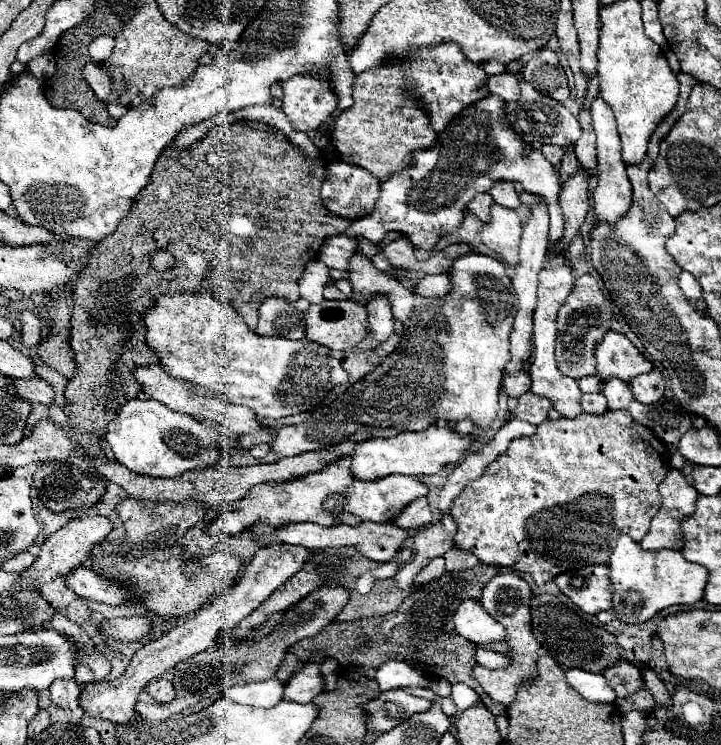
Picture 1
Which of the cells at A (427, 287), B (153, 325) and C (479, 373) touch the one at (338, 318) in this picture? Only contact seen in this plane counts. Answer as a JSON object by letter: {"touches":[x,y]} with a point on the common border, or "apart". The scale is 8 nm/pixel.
{"A":"apart","B":{"touches":[326,346]},"C":{"touches":[358,300]}}

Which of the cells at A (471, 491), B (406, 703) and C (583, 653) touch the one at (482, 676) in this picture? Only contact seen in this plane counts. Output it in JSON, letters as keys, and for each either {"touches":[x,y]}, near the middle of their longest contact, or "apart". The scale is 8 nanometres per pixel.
{"A":{"touches":[509,569]},"B":"apart","C":{"touches":[531,625]}}

